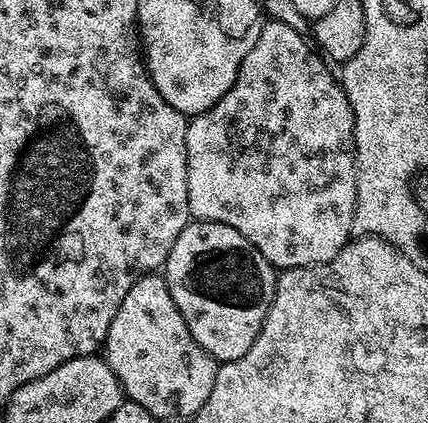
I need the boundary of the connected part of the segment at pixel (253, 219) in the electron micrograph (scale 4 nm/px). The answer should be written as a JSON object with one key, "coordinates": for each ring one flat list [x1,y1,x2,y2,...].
{"coordinates":[[264,20,261,35,257,35,257,43,249,50,249,55,241,63,237,71,237,79,233,87,209,111,199,113,187,123,187,178,189,179,189,211,197,221,216,221,225,223,225,227,233,227,233,231,241,231,261,255,274,265,276,270,296,269,306,265,329,263,336,257,347,242,352,240,355,228,355,116,353,107,345,95,342,84,330,73,328,62,312,46,307,46,308,38,285,23]]}

